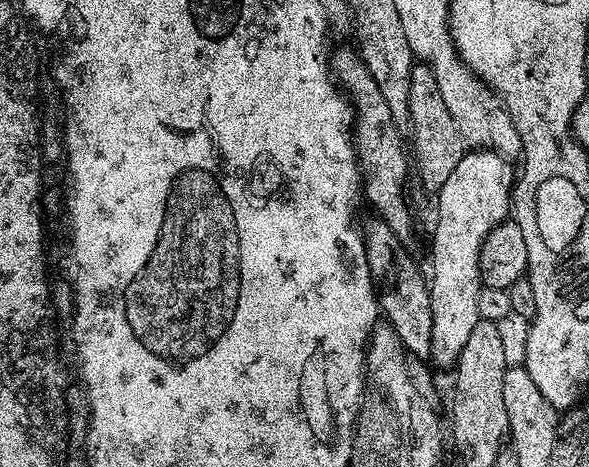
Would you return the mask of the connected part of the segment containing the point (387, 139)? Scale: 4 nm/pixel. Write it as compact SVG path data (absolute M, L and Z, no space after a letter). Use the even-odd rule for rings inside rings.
M354 48L339 49L330 54L329 69L340 90L349 98L353 110L353 140L355 159L361 170L361 193L375 210L374 216L382 219L397 235L400 241L410 242L411 209L407 206L407 169L409 173L409 153L403 150L401 131L389 115L389 107L369 75L363 58Z

